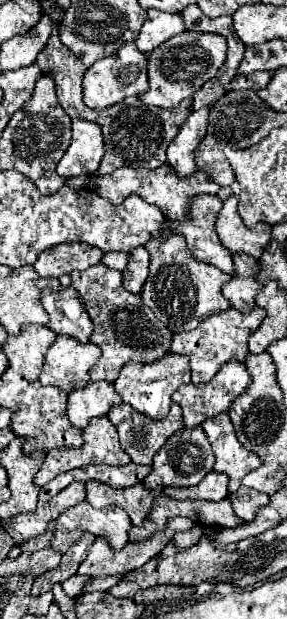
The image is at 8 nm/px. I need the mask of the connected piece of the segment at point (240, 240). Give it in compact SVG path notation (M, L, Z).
M231 195L223 203L223 209L217 217L215 229L217 229L221 243L231 253L247 253L247 255L253 255L255 259L261 257L267 243L271 241L271 227L269 225L259 223L257 229L245 227L245 223L241 221L241 217L237 213L237 195Z

